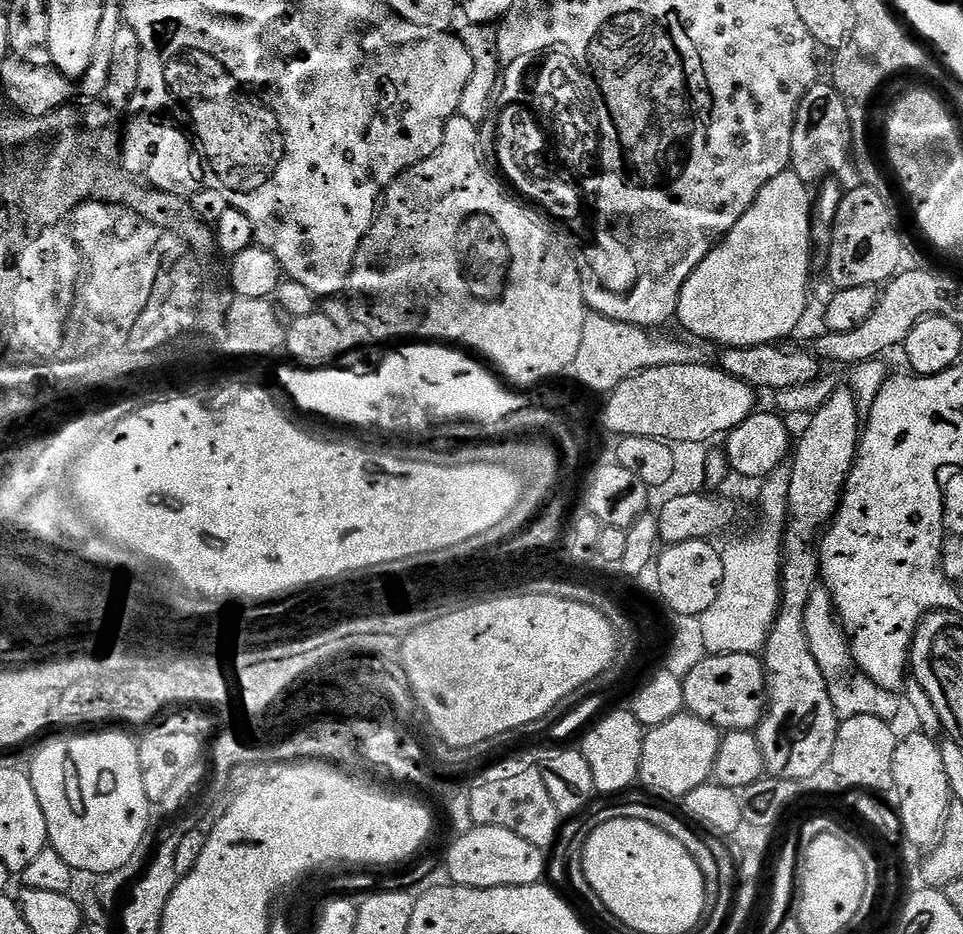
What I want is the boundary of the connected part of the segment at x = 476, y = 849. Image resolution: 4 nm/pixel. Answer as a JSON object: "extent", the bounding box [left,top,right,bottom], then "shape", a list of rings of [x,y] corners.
{"extent":[446,826,545,888],"shape":[[[476,826],[464,835],[457,835],[454,840],[446,857],[453,885],[466,888],[521,888],[527,884],[539,884],[545,879],[545,849],[530,846],[526,838],[518,838],[518,834],[510,834],[510,830]]]}

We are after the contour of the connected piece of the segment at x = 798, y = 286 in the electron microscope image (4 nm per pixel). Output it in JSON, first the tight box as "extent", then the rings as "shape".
{"extent":[675,170,814,348],"shape":[[[791,170],[778,174],[778,178],[770,178],[770,182],[766,182],[766,186],[762,186],[758,198],[754,198],[750,210],[746,210],[746,214],[742,214],[742,218],[738,218],[738,222],[733,228],[709,250],[706,258],[702,258],[702,262],[698,262],[698,266],[690,274],[690,278],[686,278],[686,282],[682,286],[682,294],[678,298],[678,306],[676,307],[675,319],[680,320],[681,326],[686,331],[693,332],[694,335],[701,336],[704,340],[713,340],[714,343],[720,344],[719,346],[724,348],[745,348],[746,346],[784,342],[784,339],[803,322],[804,311],[808,308],[808,283],[811,282],[812,274],[814,274],[814,247],[811,236],[814,196],[812,192],[808,193],[807,183],[809,181],[805,177],[799,176]]]}

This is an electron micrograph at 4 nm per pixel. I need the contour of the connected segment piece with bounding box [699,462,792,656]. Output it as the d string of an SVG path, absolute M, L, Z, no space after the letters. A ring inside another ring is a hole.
M785 462L763 477L764 485L758 501L760 508L760 522L753 532L732 540L728 545L723 545L720 557L722 558L722 590L718 590L718 598L710 605L710 610L699 616L702 622L703 641L705 650L711 655L756 654L764 647L768 635L772 629L772 623L776 621L780 613L780 557L782 555L782 520L780 524L780 512L788 506L788 479L792 476L791 463Z

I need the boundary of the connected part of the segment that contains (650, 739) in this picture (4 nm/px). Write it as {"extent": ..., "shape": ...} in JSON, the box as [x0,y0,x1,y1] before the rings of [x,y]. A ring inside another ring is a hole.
{"extent":[639,714,722,798],"shape":[[[681,714],[662,722],[662,726],[647,729],[642,746],[639,783],[660,796],[683,798],[698,786],[713,779],[716,755],[722,732],[708,721],[691,714]]]}

